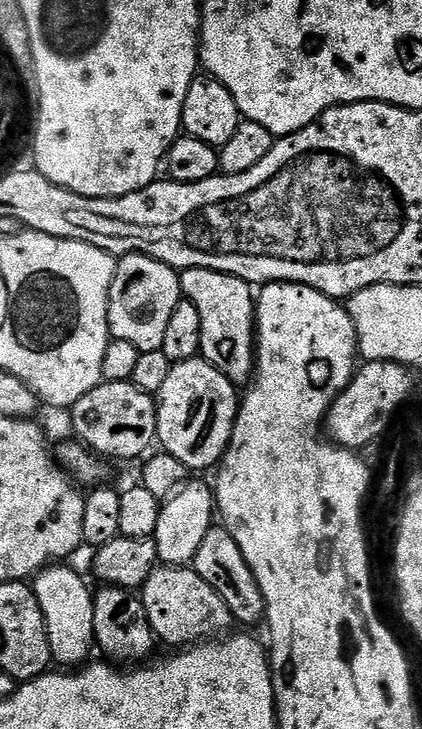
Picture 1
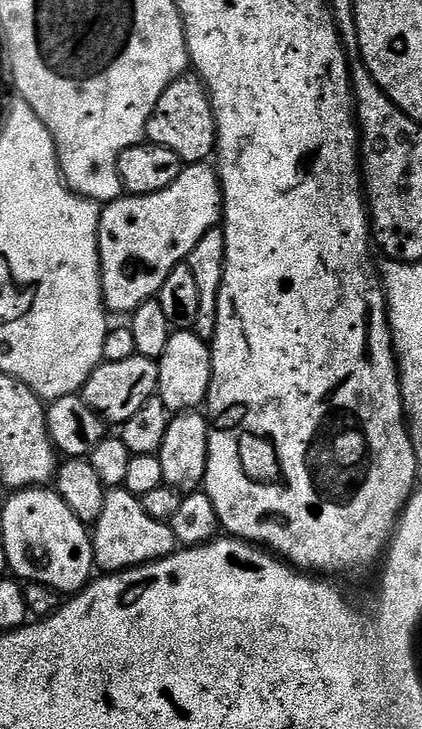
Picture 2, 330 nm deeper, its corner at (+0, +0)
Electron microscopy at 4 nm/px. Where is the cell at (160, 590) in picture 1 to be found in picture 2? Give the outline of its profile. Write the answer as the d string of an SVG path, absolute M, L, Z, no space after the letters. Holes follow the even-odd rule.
M123 486L105 491L104 505L90 535L95 567L104 574L125 572L128 568L137 568L139 564L161 560L178 548L171 523L154 519L145 510L143 499L130 494Z

